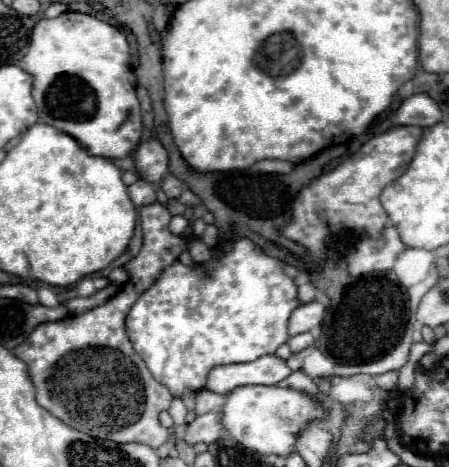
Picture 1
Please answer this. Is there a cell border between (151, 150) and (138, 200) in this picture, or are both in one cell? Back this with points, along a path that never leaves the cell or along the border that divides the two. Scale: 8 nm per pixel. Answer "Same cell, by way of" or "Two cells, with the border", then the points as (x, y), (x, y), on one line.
Two cells, with the border (137, 178), (143, 179), (144, 181), (150, 182), (152, 185), (154, 185)

